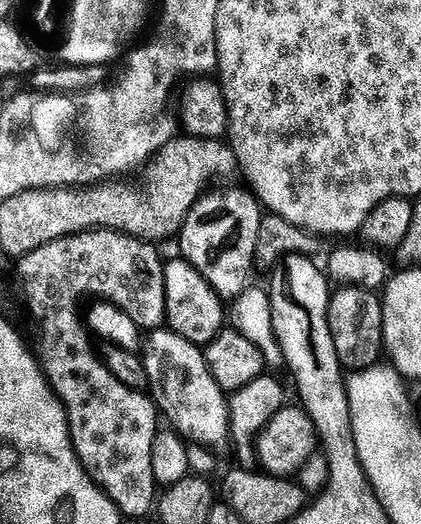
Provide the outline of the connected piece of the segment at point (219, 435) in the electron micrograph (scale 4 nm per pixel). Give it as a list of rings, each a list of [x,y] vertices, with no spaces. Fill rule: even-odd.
[[[167,327],[149,331],[142,344],[144,376],[157,409],[180,436],[211,450],[229,447],[228,401],[204,361],[202,348]],[[152,387],[152,388],[151,388]]]

